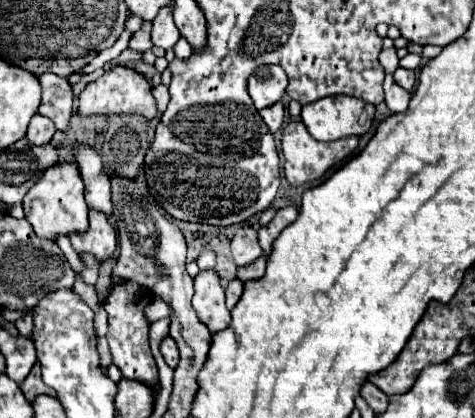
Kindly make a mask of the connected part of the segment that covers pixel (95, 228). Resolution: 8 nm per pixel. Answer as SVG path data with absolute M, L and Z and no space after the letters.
M90 212L90 228L82 236L70 236L70 242L78 254L86 252L104 262L116 250L116 228L100 212Z

